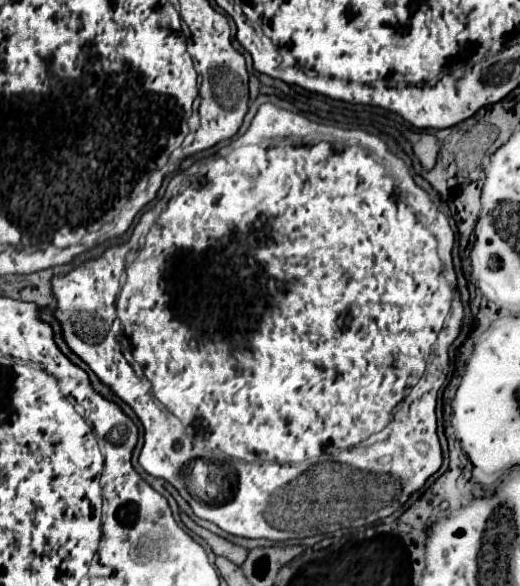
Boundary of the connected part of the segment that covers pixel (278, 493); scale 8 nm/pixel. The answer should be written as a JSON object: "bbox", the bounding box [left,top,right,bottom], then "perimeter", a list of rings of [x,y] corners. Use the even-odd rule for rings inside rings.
{"bbox":[52,102,464,542],"perimeter":[[[266,102],[266,104],[262,104],[262,106],[260,106],[260,108],[258,108],[258,112],[256,112],[256,116],[254,116],[254,120],[252,120],[252,124],[250,124],[250,128],[248,128],[248,130],[246,130],[246,134],[242,134],[242,136],[239,136],[239,137],[237,137],[237,138],[236,138],[236,139],[234,139],[234,140],[232,140],[232,141],[231,141],[231,142],[230,142],[230,143],[229,143],[229,144],[228,144],[228,145],[226,145],[226,146],[225,146],[225,147],[223,147],[223,148],[222,148],[222,149],[220,149],[220,150],[219,150],[219,153],[218,153],[218,155],[219,155],[219,156],[217,156],[217,154],[215,154],[215,155],[213,155],[213,156],[210,156],[210,157],[209,157],[209,159],[208,159],[208,158],[206,158],[206,159],[205,159],[205,160],[203,160],[203,161],[201,161],[201,162],[198,162],[198,164],[196,164],[196,166],[192,166],[192,168],[190,168],[190,170],[184,170],[184,172],[180,172],[180,174],[174,174],[174,175],[173,175],[173,176],[172,176],[172,177],[171,177],[171,179],[170,179],[170,181],[169,181],[169,184],[168,184],[168,186],[167,186],[167,188],[166,188],[166,192],[165,192],[165,194],[164,194],[164,196],[163,196],[163,198],[161,198],[161,199],[160,199],[160,200],[159,200],[159,201],[158,201],[158,202],[157,202],[157,203],[156,203],[156,205],[155,205],[155,207],[156,207],[156,206],[157,206],[157,207],[156,207],[156,208],[159,208],[159,209],[160,209],[160,208],[161,208],[161,209],[160,209],[160,210],[161,210],[161,212],[160,212],[160,214],[158,214],[158,218],[156,218],[156,220],[154,220],[154,226],[152,226],[152,228],[150,228],[150,230],[149,230],[149,232],[148,232],[148,234],[147,234],[147,233],[143,233],[143,232],[142,232],[142,231],[144,231],[144,230],[142,230],[142,229],[141,229],[141,224],[143,224],[143,222],[142,222],[142,221],[140,221],[140,222],[138,222],[138,223],[139,223],[139,224],[138,224],[138,225],[137,225],[137,226],[136,226],[136,227],[135,227],[135,229],[134,229],[134,232],[133,232],[133,234],[132,234],[132,236],[131,236],[131,237],[130,237],[130,239],[129,239],[129,240],[128,240],[128,242],[124,242],[124,244],[114,244],[114,246],[110,246],[110,248],[106,248],[106,250],[104,250],[104,252],[102,252],[102,254],[100,254],[100,256],[96,256],[96,258],[92,258],[92,260],[86,260],[86,262],[82,262],[82,264],[80,264],[80,266],[76,266],[76,268],[74,268],[74,270],[70,270],[70,272],[68,272],[68,274],[64,274],[64,276],[54,276],[54,278],[52,278],[52,296],[54,296],[54,300],[56,300],[56,308],[54,308],[54,318],[56,318],[56,320],[58,320],[58,322],[60,322],[60,328],[62,328],[62,338],[64,338],[64,342],[66,342],[66,344],[68,344],[68,348],[70,348],[70,350],[72,350],[72,352],[74,352],[74,354],[76,354],[76,356],[80,356],[80,358],[82,358],[82,360],[84,360],[84,362],[86,362],[86,364],[88,364],[88,366],[90,366],[90,368],[92,368],[92,370],[94,370],[94,374],[96,374],[96,376],[98,376],[98,378],[100,378],[100,382],[102,382],[102,384],[106,384],[106,386],[108,386],[108,388],[110,388],[110,390],[112,390],[112,392],[114,392],[114,394],[116,394],[116,396],[118,396],[118,398],[120,398],[120,400],[122,400],[122,402],[126,402],[126,404],[128,404],[128,406],[130,406],[130,408],[132,408],[132,410],[134,410],[134,412],[136,412],[136,416],[138,416],[138,418],[140,418],[140,422],[142,422],[142,426],[144,426],[144,448],[142,448],[142,452],[140,452],[140,458],[138,458],[138,462],[140,462],[140,466],[142,466],[142,468],[144,468],[144,470],[146,470],[146,472],[148,472],[148,474],[152,474],[152,476],[156,476],[156,478],[162,478],[162,480],[166,480],[166,482],[170,482],[170,484],[172,484],[172,486],[174,486],[174,488],[176,488],[176,490],[178,490],[178,492],[180,492],[180,496],[182,496],[182,498],[184,498],[184,500],[186,500],[186,502],[188,502],[188,504],[190,504],[190,508],[192,508],[192,510],[194,510],[194,514],[196,514],[196,516],[198,516],[198,518],[202,518],[202,520],[208,520],[208,522],[214,522],[214,524],[216,524],[216,526],[220,526],[220,528],[222,528],[222,530],[224,530],[224,532],[228,532],[228,534],[232,534],[232,536],[242,536],[242,538],[268,538],[268,540],[274,540],[274,542],[282,542],[282,540],[292,540],[292,538],[306,538],[306,536],[314,536],[314,534],[330,534],[330,532],[336,532],[336,526],[344,526],[344,528],[346,528],[346,526],[368,526],[368,524],[374,524],[374,522],[376,522],[376,520],[380,520],[380,518],[386,518],[386,516],[392,516],[392,514],[394,514],[394,512],[396,512],[396,510],[398,510],[398,508],[400,508],[400,504],[402,504],[402,506],[404,506],[404,504],[406,504],[406,502],[408,502],[408,498],[410,498],[410,496],[412,496],[412,494],[414,494],[414,492],[418,492],[418,490],[420,490],[420,488],[422,488],[422,486],[424,486],[424,484],[426,484],[426,480],[428,480],[428,478],[430,478],[430,476],[432,476],[432,474],[434,474],[434,472],[438,472],[438,470],[440,470],[440,466],[442,466],[442,450],[440,450],[440,442],[439,442],[439,438],[438,438],[438,436],[437,436],[437,418],[436,418],[436,414],[434,414],[434,408],[436,408],[436,406],[437,406],[437,394],[438,394],[438,391],[439,391],[439,389],[440,389],[440,388],[441,388],[441,387],[442,387],[442,385],[443,385],[443,384],[444,384],[444,382],[445,382],[445,381],[446,381],[446,379],[447,379],[447,376],[448,376],[448,374],[446,374],[446,370],[436,370],[436,368],[432,368],[432,370],[430,370],[430,368],[428,368],[428,364],[430,364],[430,360],[432,360],[432,354],[434,354],[434,348],[436,348],[436,344],[438,344],[438,340],[446,340],[446,338],[452,338],[452,336],[454,336],[454,340],[455,340],[455,339],[456,339],[456,338],[457,338],[457,336],[458,336],[458,335],[459,335],[459,333],[460,333],[460,330],[461,330],[461,328],[462,328],[462,325],[463,325],[463,317],[464,317],[464,307],[463,307],[463,304],[462,304],[462,301],[461,301],[461,299],[460,299],[460,295],[459,295],[459,292],[456,292],[456,291],[457,291],[457,276],[456,276],[456,272],[455,272],[455,269],[454,269],[454,265],[453,265],[453,259],[452,259],[452,248],[453,248],[453,246],[454,246],[454,242],[455,242],[455,238],[456,238],[456,236],[455,236],[455,233],[454,233],[454,232],[453,232],[453,230],[450,230],[450,224],[448,224],[448,218],[447,218],[447,216],[446,216],[446,215],[445,215],[445,214],[442,214],[442,212],[440,212],[440,210],[438,210],[438,208],[436,208],[436,206],[434,206],[434,204],[432,204],[432,202],[430,202],[430,198],[429,198],[429,196],[428,196],[428,194],[427,194],[427,193],[426,193],[426,192],[425,192],[425,191],[424,191],[424,190],[423,190],[423,189],[422,189],[422,188],[420,188],[420,187],[419,187],[419,186],[418,186],[418,185],[417,185],[417,184],[416,184],[416,183],[415,183],[415,181],[414,181],[414,179],[413,179],[413,178],[412,178],[412,176],[411,176],[411,174],[410,174],[410,172],[409,172],[409,170],[408,170],[408,168],[407,168],[407,167],[406,167],[406,165],[405,165],[405,163],[404,163],[404,162],[402,162],[402,160],[400,160],[400,158],[398,158],[398,156],[396,156],[396,154],[392,154],[392,152],[390,152],[390,150],[388,150],[388,147],[387,147],[387,145],[386,145],[386,144],[385,144],[385,142],[384,142],[384,141],[383,141],[383,140],[382,140],[382,139],[381,139],[381,138],[379,138],[379,137],[378,137],[378,136],[376,136],[376,135],[374,135],[374,134],[371,134],[371,133],[369,133],[369,132],[367,132],[367,131],[366,131],[366,130],[363,130],[363,129],[359,129],[359,128],[342,128],[342,126],[334,126],[334,124],[318,124],[318,122],[314,122],[314,120],[308,120],[308,118],[306,118],[306,116],[300,116],[300,114],[294,114],[294,112],[290,112],[290,110],[288,110],[288,109],[284,109],[284,108],[278,108],[278,106],[274,106],[274,104],[270,104],[270,102]],[[116,312],[117,312],[117,318],[118,318],[118,319],[119,319],[119,320],[120,320],[120,324],[121,324],[121,334],[120,334],[120,335],[119,335],[119,336],[117,336],[117,338],[118,338],[118,340],[119,340],[119,343],[120,343],[120,344],[118,344],[118,340],[116,340],[116,336],[114,336],[114,334],[112,334],[112,332],[110,332],[110,330],[108,330],[108,328],[110,328],[110,324],[112,324],[112,322],[114,322],[114,318],[116,318]],[[123,350],[130,350],[130,351],[132,351],[132,356],[133,356],[133,358],[134,358],[134,362],[133,362],[133,363],[132,363],[132,362],[131,362],[131,361],[130,361],[130,363],[131,363],[131,364],[134,364],[134,363],[135,363],[135,364],[140,364],[140,366],[141,366],[141,368],[142,368],[142,370],[143,370],[143,374],[144,374],[144,376],[143,376],[143,379],[142,379],[142,380],[140,380],[140,376],[138,376],[138,372],[136,372],[136,370],[134,370],[134,368],[132,368],[132,366],[130,366],[130,364],[128,364],[128,362],[126,362],[126,358],[125,358],[125,356],[124,356],[124,354],[122,354],[122,353],[123,353]],[[402,400],[405,400],[405,401],[406,401],[406,400],[409,400],[409,402],[410,402],[410,407],[409,407],[409,409],[406,409],[406,408],[405,408],[405,407],[403,407],[403,408],[402,408],[402,409],[401,409],[401,410],[400,410],[400,411],[399,411],[399,412],[398,412],[398,415],[395,415],[395,413],[397,413],[397,411],[398,411],[398,404],[400,404],[400,402],[402,402]],[[391,423],[392,423],[392,432],[390,432],[390,438],[388,438],[388,440],[386,440],[386,442],[376,442],[376,444],[372,444],[372,446],[368,446],[368,448],[357,448],[357,447],[358,447],[358,444],[363,444],[363,443],[364,443],[364,442],[365,442],[365,441],[366,441],[366,440],[367,440],[367,439],[370,439],[370,438],[373,438],[373,439],[374,439],[374,442],[375,442],[375,437],[371,437],[371,436],[372,436],[372,434],[376,434],[376,432],[380,432],[380,430],[384,430],[384,428],[386,428],[386,427],[387,427],[387,426],[388,426],[388,424],[391,424]],[[348,466],[350,466],[350,468],[358,468],[358,470],[364,470],[364,472],[372,472],[372,474],[348,474]],[[313,467],[314,467],[314,472],[312,472],[312,476],[300,476],[300,474],[304,474],[304,472],[306,472],[306,470],[307,470],[307,471],[308,471],[308,470],[310,470],[310,469],[311,469],[311,468],[313,468]]]}

